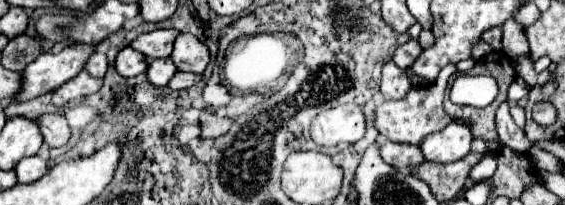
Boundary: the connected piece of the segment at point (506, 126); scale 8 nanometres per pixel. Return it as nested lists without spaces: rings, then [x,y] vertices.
[[[506,100],[496,111],[495,123],[498,137],[505,145],[521,152],[529,151],[532,144],[511,118],[510,107]]]

